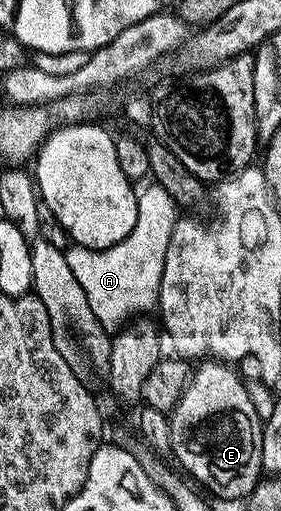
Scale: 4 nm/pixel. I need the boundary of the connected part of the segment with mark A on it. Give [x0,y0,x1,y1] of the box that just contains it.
[64,182,179,334]

